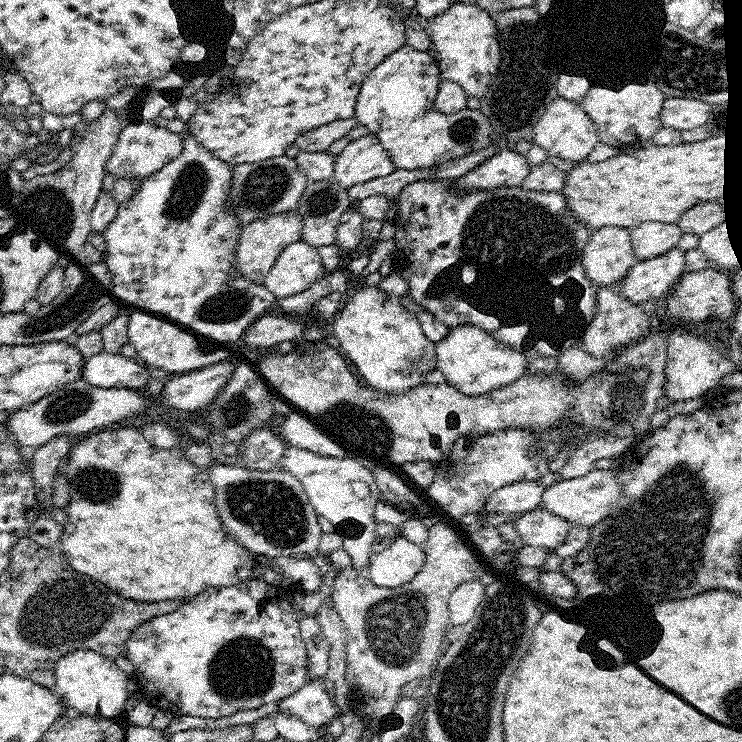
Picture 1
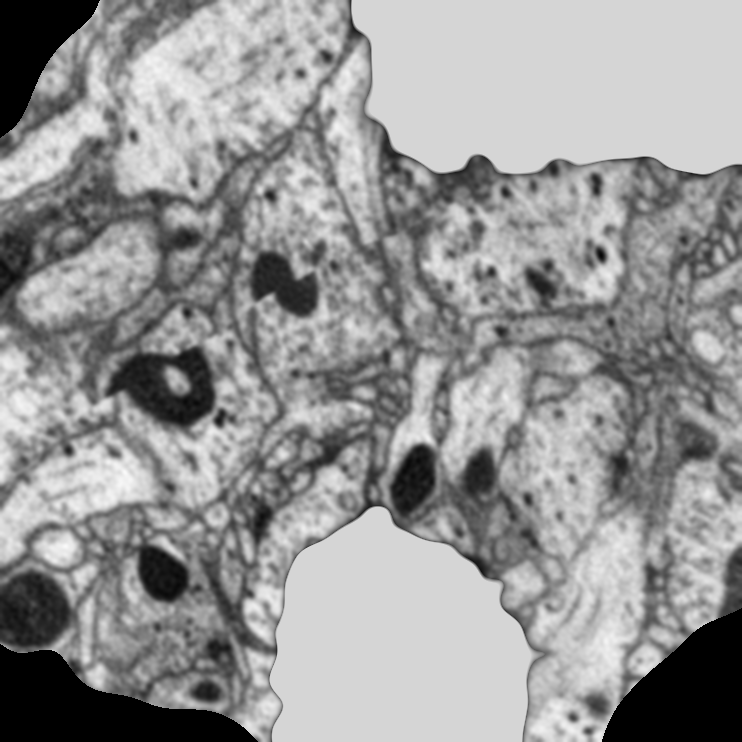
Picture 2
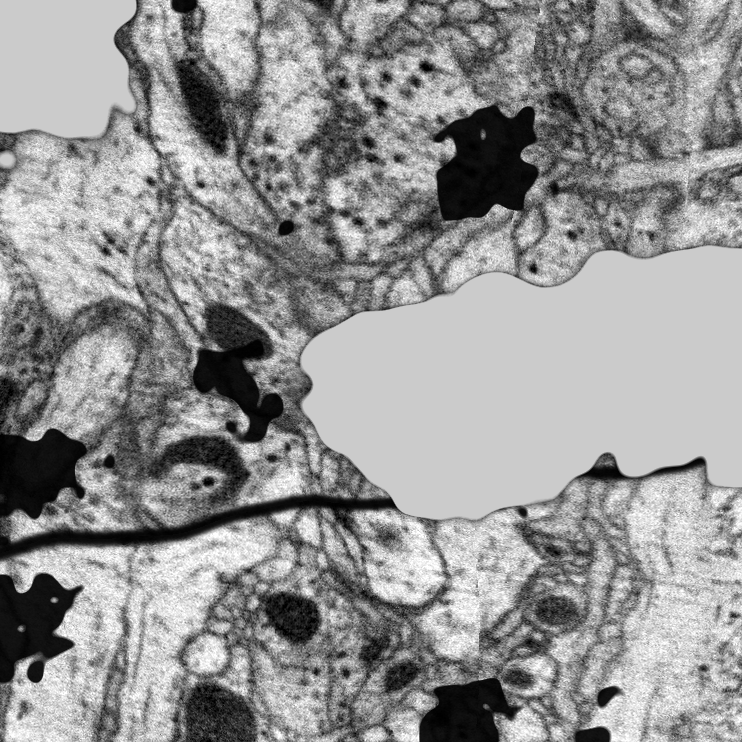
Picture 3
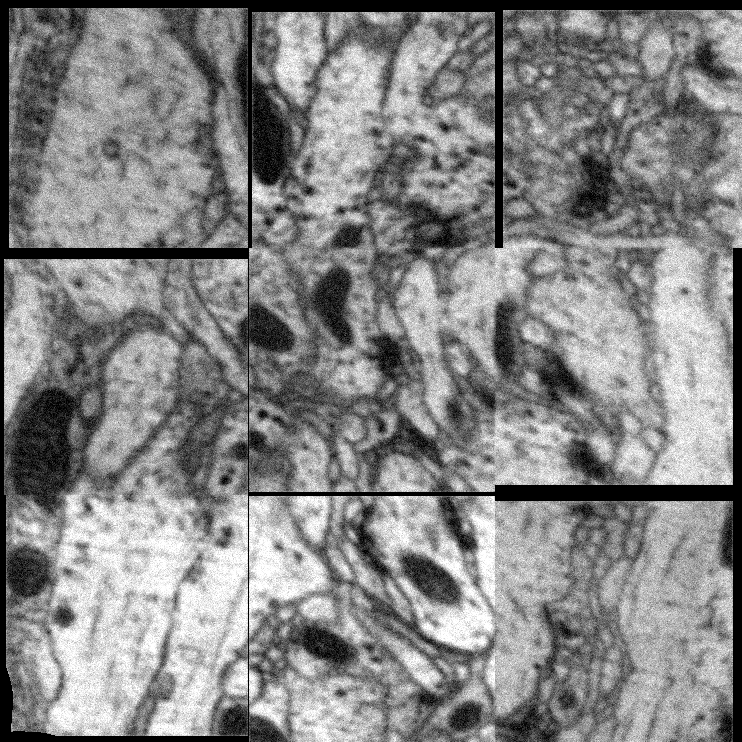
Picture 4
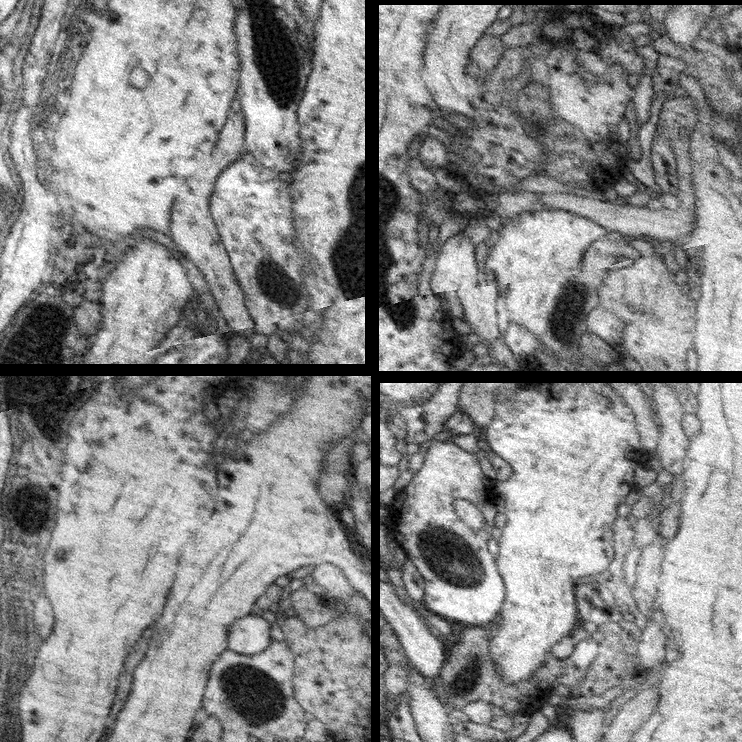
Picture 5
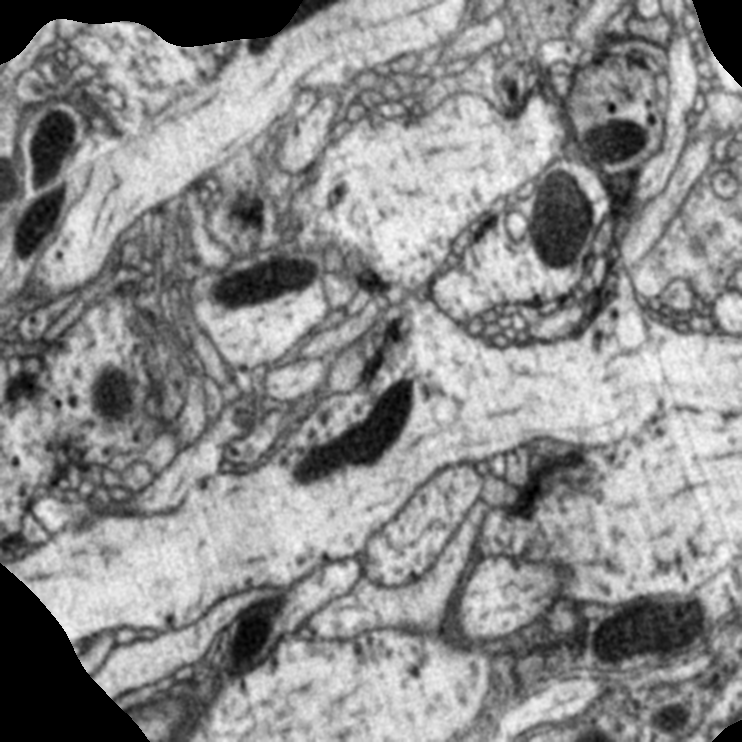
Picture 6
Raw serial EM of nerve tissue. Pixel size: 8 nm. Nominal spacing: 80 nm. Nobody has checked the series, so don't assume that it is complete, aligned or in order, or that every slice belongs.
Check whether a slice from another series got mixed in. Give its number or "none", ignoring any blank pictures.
1

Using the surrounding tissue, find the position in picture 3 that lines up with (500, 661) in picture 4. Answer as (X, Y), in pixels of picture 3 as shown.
(459, 603)

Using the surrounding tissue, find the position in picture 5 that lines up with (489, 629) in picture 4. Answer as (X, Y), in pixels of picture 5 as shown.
(498, 606)

